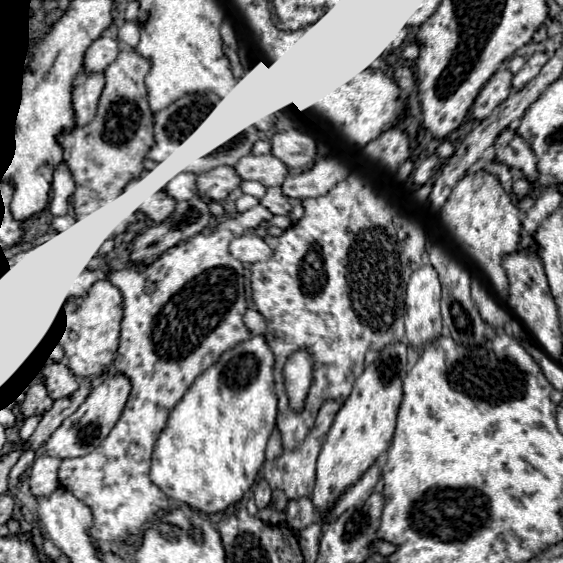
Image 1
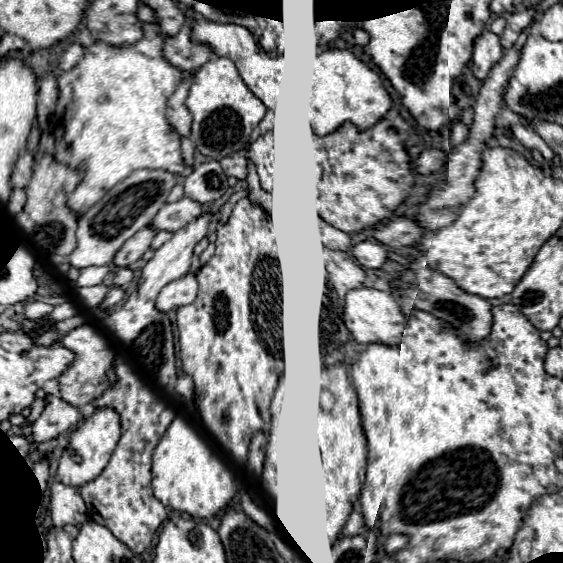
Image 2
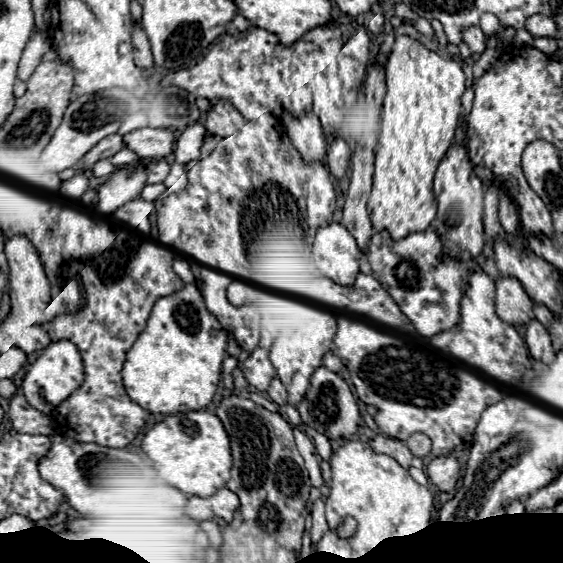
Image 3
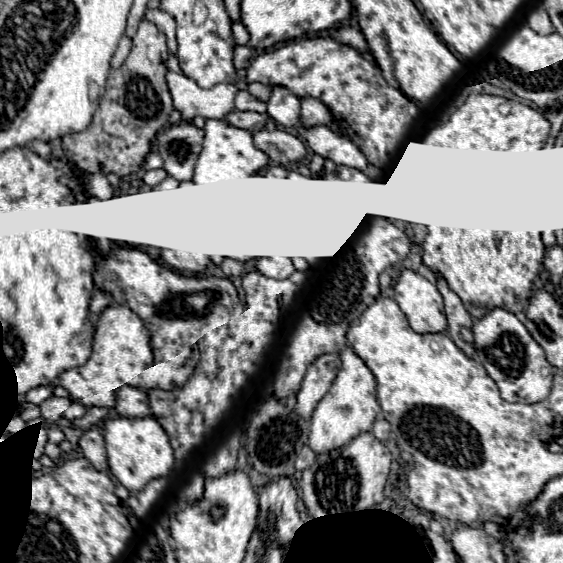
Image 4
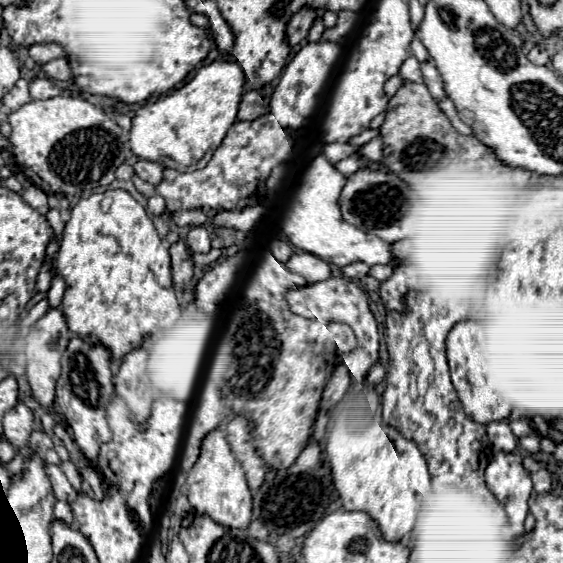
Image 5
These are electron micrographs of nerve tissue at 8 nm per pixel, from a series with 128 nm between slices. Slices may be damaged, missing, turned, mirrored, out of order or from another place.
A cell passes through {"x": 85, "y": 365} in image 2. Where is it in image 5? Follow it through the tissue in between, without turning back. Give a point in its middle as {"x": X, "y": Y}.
{"x": 485, "y": 391}

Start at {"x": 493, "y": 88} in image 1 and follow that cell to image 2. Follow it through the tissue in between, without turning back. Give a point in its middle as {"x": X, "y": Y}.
{"x": 487, "y": 49}

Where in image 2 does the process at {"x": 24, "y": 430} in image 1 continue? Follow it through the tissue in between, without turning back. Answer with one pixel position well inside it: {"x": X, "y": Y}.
{"x": 58, "y": 418}

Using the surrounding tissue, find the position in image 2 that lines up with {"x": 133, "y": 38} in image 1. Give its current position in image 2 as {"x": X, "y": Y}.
{"x": 39, "y": 154}

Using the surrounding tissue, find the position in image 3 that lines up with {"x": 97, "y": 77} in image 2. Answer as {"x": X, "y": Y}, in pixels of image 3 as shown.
{"x": 71, "y": 9}

